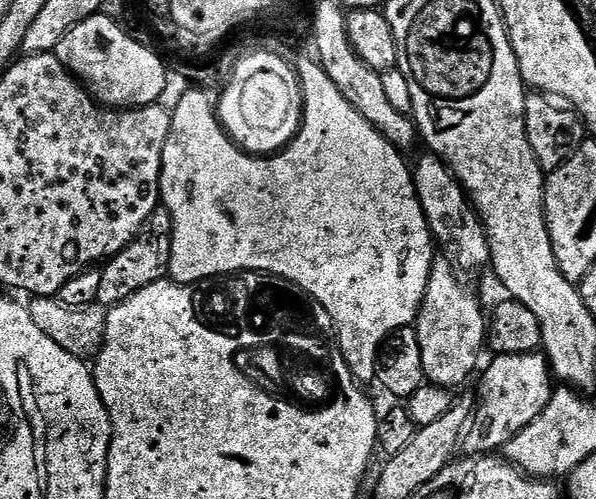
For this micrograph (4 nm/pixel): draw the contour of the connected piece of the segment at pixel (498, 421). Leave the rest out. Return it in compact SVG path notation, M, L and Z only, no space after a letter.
M541 351L528 354L495 355L482 376L482 389L476 392L476 407L460 441L467 457L494 454L524 430L548 406L552 391L550 361Z

